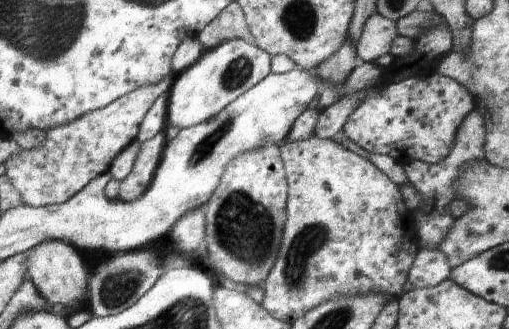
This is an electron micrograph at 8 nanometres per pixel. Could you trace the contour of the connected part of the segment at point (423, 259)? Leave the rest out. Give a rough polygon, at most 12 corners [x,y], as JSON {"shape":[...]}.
{"shape":[[423,248],[411,266],[411,285],[435,287],[449,278],[441,249]]}

